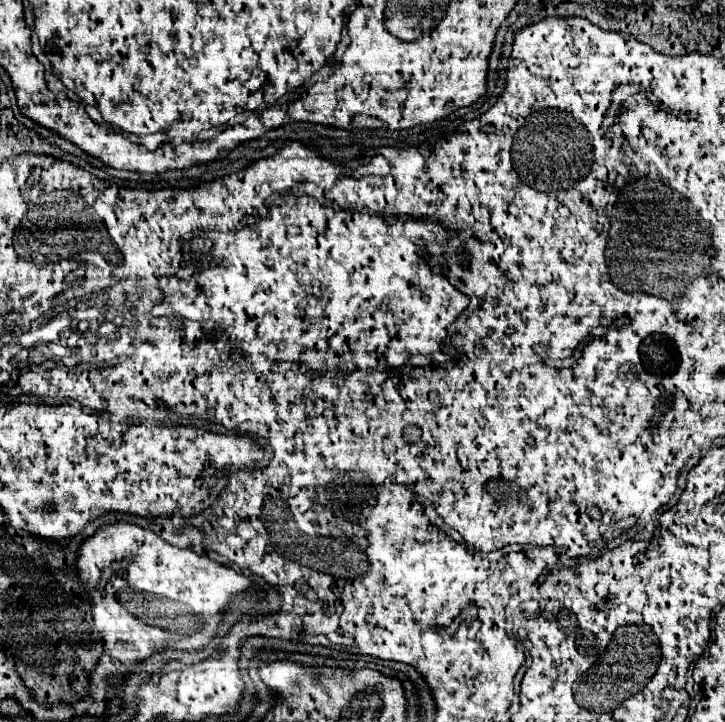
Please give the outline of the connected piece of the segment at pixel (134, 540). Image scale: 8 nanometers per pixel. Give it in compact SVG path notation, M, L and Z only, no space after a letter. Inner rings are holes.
M129 523L107 525L101 531L97 531L93 537L85 539L79 551L77 571L91 599L95 627L101 631L101 635L105 635L105 653L91 677L95 687L101 685L105 673L115 673L115 675L131 673L135 671L137 663L141 663L157 651L173 649L173 651L195 653L205 649L211 637L217 635L217 627L223 623L223 613L229 611L231 599L235 595L245 595L245 593L263 595L263 589L255 581L233 571L231 567L211 561L205 555L197 555L191 549L185 551L173 547L155 533L151 533L149 529L141 529Z

